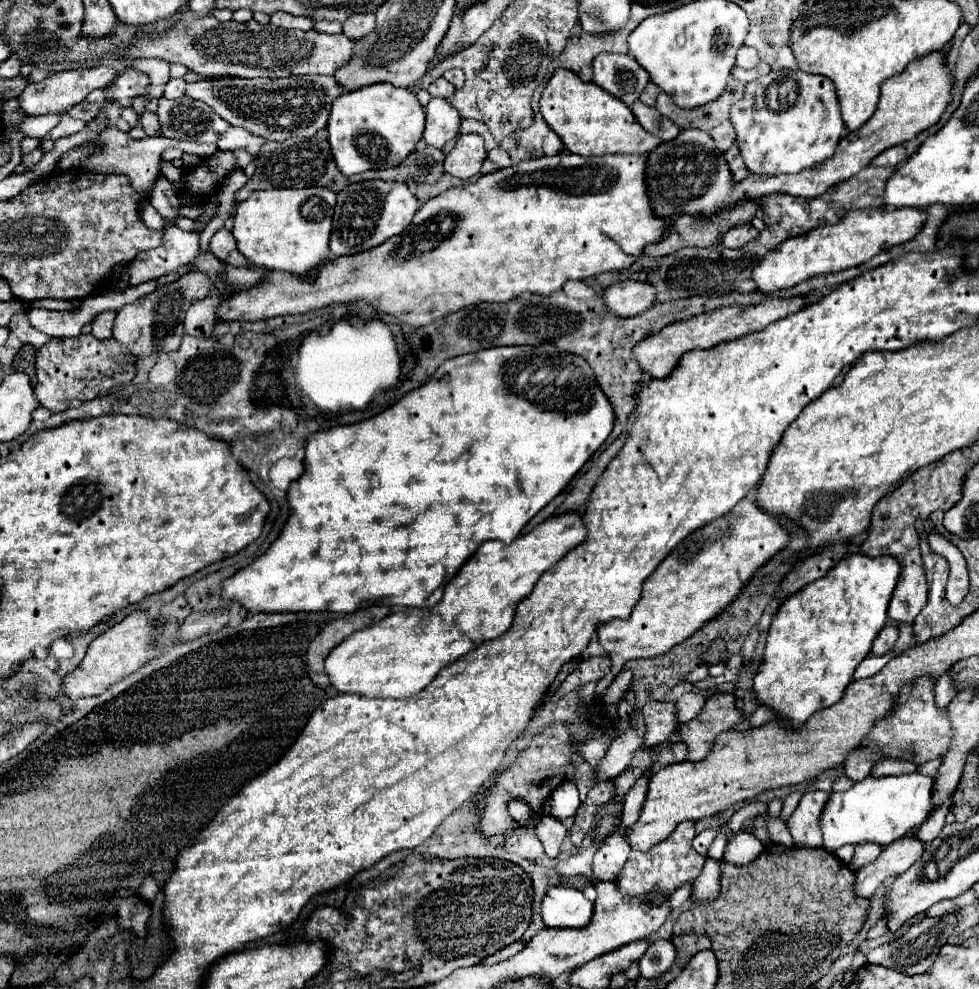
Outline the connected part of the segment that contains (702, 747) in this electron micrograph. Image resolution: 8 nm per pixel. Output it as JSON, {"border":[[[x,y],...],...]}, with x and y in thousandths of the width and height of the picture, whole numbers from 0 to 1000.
{"border":[[[727,703],[707,729],[695,733],[695,741],[703,753],[703,769],[719,767],[727,757],[731,743],[748,737],[760,727],[760,721],[754,719],[750,711],[750,703]]]}

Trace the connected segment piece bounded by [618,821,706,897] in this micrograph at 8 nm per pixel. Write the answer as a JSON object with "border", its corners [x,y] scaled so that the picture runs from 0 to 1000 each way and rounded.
{"border":[[[699,830],[691,836],[691,840],[676,852],[672,852],[670,856],[666,856],[666,860],[658,860],[658,862],[648,862],[637,879],[633,881],[631,885],[631,897],[635,903],[644,905],[644,907],[654,907],[654,905],[660,905],[664,903],[666,899],[672,899],[674,903],[688,903],[697,893],[701,891],[709,891],[717,877],[719,877],[719,871],[721,867],[717,867],[715,862],[711,862],[707,858],[707,848],[711,844],[710,832],[707,830]]]}

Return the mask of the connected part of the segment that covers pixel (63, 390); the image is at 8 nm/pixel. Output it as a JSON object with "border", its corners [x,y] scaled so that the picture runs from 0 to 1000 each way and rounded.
{"border":[[[92,337],[74,343],[53,343],[37,357],[37,403],[53,418],[61,418],[74,405],[92,405],[112,397],[118,389],[133,387],[139,381],[139,361],[118,343],[102,345]]]}

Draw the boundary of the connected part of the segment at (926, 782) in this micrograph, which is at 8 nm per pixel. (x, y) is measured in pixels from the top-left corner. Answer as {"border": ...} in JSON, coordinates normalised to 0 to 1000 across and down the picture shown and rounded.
{"border":[[[938,780],[899,788],[885,786],[864,802],[850,800],[838,830],[842,842],[842,856],[846,860],[854,860],[864,852],[874,854],[878,850],[893,850],[899,854],[907,854],[925,844],[930,838],[940,836],[954,822],[952,804],[954,804],[954,786],[942,784]]]}

